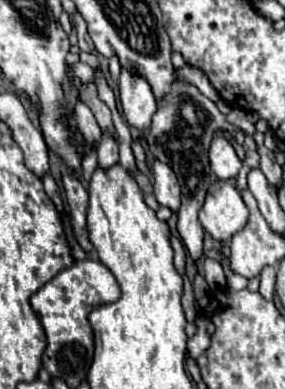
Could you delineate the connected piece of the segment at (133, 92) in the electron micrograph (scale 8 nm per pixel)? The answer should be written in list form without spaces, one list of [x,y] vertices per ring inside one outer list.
[[[121,69],[119,97],[127,123],[135,129],[149,129],[157,105],[147,81],[135,73],[129,73],[127,69]]]

